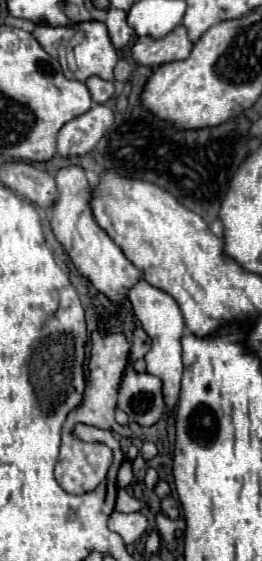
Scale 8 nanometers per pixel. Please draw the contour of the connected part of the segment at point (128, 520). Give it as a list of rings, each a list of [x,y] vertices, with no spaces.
[[[112,512],[108,518],[108,528],[122,536],[126,544],[136,542],[146,532],[148,520],[142,514],[120,514]]]

